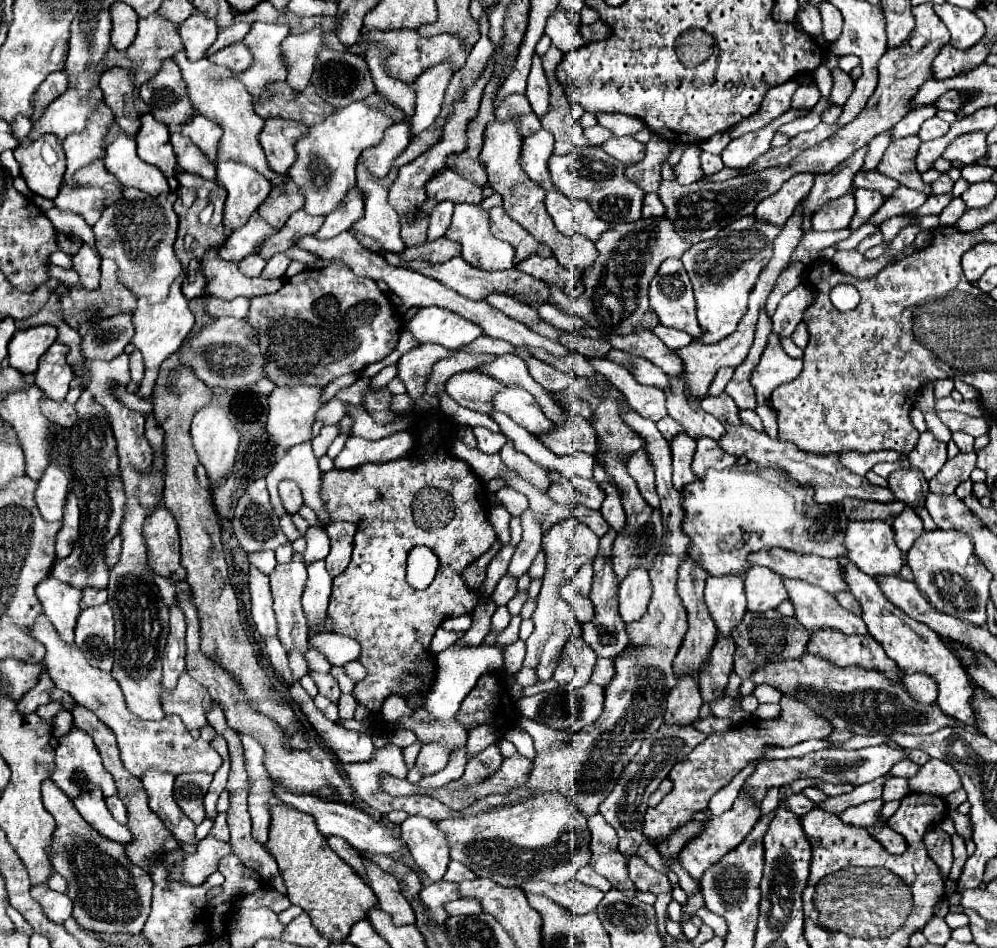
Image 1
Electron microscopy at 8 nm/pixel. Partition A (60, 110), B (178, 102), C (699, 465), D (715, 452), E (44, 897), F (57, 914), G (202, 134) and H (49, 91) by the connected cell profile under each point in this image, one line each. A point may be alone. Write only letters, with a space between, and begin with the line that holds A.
A
B
C D
E F
G
H

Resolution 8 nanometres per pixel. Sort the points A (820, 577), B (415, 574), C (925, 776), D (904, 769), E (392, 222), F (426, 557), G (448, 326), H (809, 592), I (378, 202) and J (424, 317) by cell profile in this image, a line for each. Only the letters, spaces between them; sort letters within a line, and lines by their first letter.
A
B F
C
D
E I
G J
H

